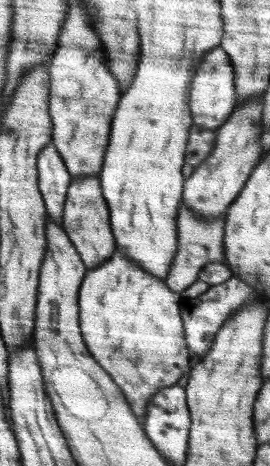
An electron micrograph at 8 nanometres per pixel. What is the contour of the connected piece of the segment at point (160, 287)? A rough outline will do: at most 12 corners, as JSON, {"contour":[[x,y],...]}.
{"contour":[[115,251],[87,268],[87,350],[144,425],[189,375],[180,293]]}

